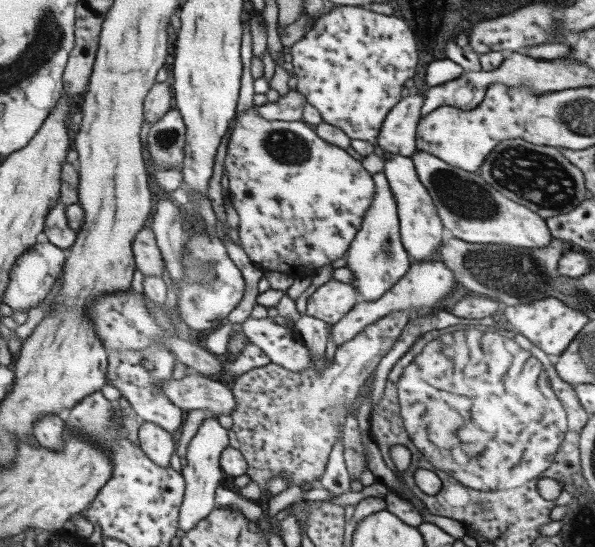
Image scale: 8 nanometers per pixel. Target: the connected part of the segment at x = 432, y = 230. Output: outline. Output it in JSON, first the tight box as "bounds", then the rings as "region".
{"bounds":[384,155,448,262],"region":[[[395,155],[385,161],[384,172],[387,173],[396,203],[398,203],[401,236],[411,260],[420,260],[420,262],[430,260],[434,252],[439,252],[448,234],[431,192],[427,189],[427,185],[420,180],[415,161],[412,160],[412,157]]]}

